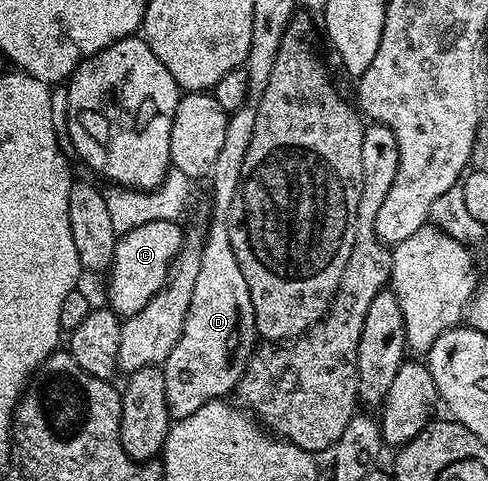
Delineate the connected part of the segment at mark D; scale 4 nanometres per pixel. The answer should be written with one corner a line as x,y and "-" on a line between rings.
248,103
230,114
225,127
225,143
217,155
217,163
211,168
211,201
215,204
215,221
205,233
201,253
201,272
193,287
193,299
189,299
189,311
185,315
185,327
181,339
169,351
161,368
165,375
165,399
172,418
193,415
197,407
226,398
239,384
251,355
257,348
253,299
249,299
249,283
241,275
237,255
233,255
233,243
229,243
226,220
231,204
239,190
241,167
245,163
245,151
249,139
253,139
253,127
257,123
255,105

